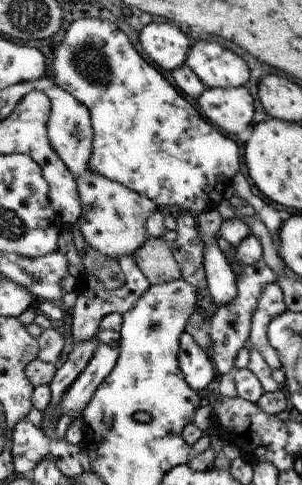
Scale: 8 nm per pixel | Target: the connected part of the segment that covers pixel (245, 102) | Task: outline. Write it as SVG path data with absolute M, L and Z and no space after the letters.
M245 86L206 87L197 103L200 113L227 135L239 135L253 125L253 97Z

